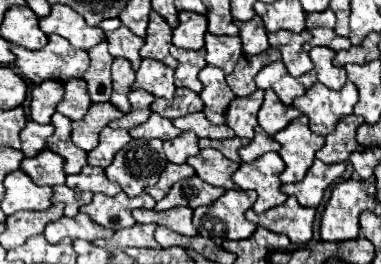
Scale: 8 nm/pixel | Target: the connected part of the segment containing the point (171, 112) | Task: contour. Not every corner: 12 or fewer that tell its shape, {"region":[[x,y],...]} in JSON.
{"region":[[178,88],[172,102],[156,98],[152,112],[170,120],[204,110],[202,98]]}

